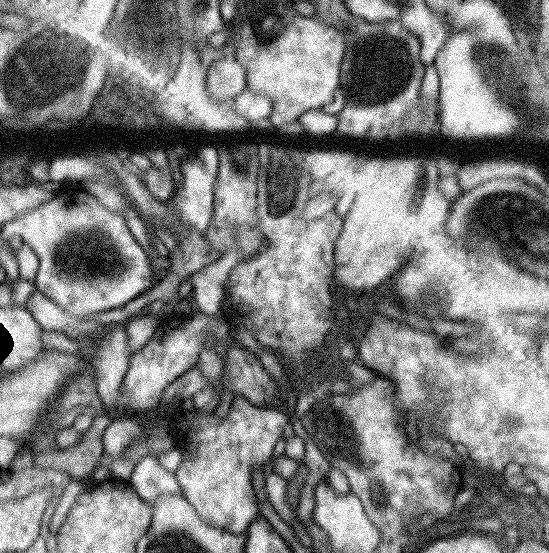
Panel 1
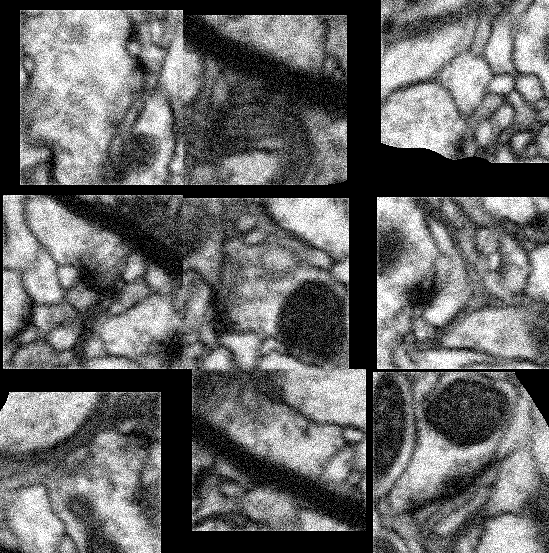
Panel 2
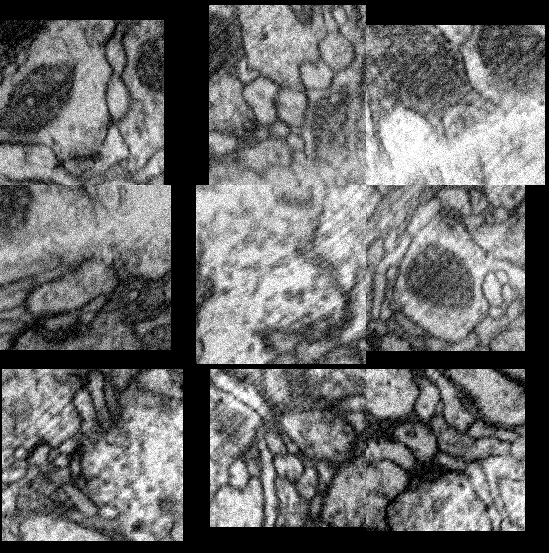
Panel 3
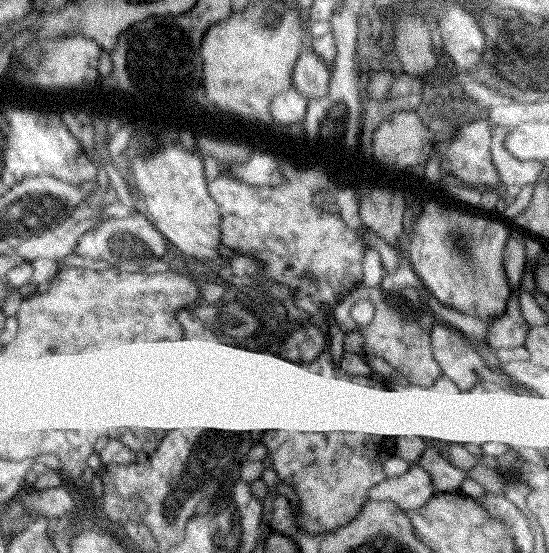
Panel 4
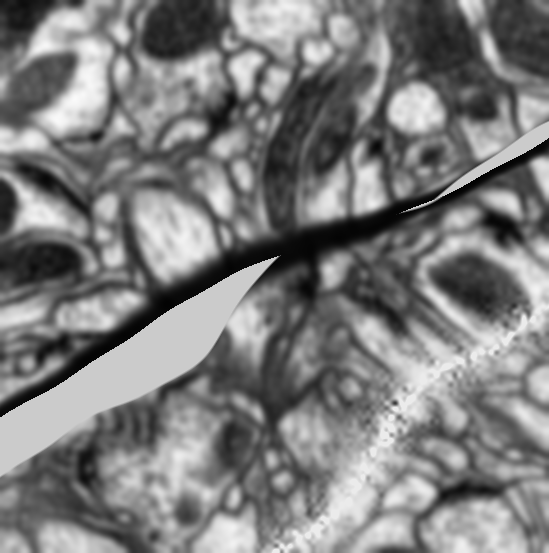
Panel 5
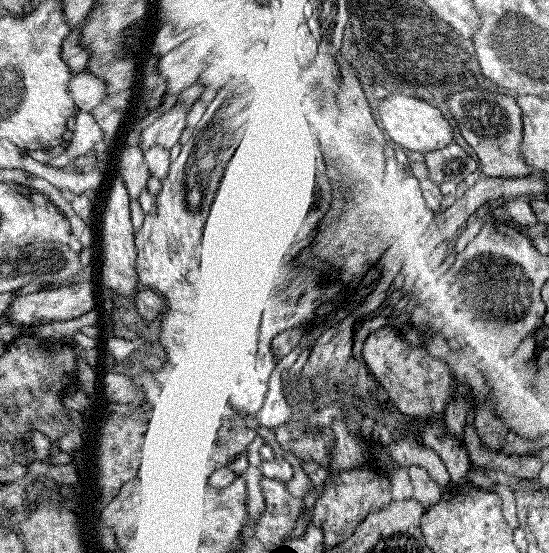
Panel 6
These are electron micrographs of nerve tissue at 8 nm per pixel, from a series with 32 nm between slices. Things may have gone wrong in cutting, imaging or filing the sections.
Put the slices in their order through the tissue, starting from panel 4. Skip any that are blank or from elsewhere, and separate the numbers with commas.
4, 2, 1, 5, 3, 6

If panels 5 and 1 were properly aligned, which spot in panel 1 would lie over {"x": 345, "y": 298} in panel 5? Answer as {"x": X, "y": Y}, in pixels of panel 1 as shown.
{"x": 198, "y": 320}

